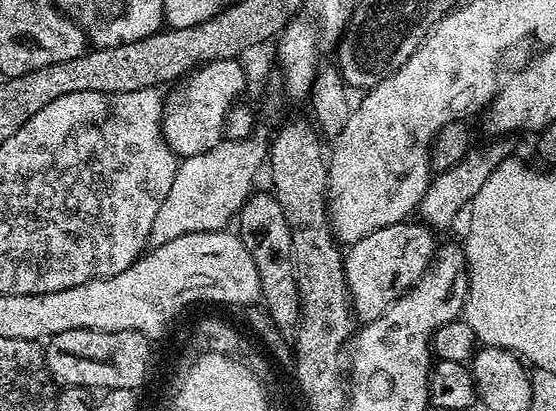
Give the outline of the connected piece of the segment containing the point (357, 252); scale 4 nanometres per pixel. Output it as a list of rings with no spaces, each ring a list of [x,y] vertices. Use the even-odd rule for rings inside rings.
[[[404,220],[377,228],[361,240],[350,243],[343,256],[343,272],[351,293],[351,309],[366,324],[377,320],[427,271],[437,249],[436,231],[419,220]]]

